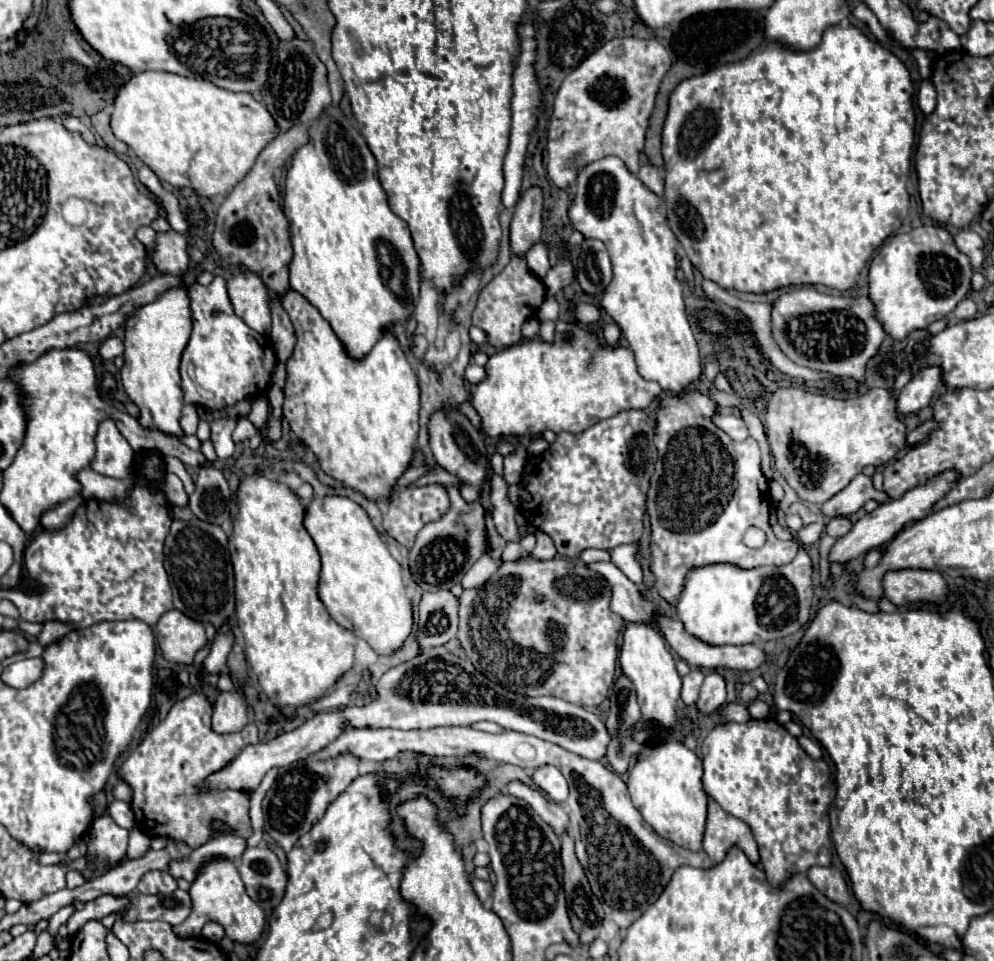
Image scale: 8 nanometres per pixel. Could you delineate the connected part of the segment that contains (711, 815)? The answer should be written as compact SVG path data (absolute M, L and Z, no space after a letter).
M711 799L703 835L703 849L715 863L719 863L731 845L739 845L751 863L759 861L757 843L753 839L751 827L747 827L747 823L743 823L741 819L725 813L719 803Z

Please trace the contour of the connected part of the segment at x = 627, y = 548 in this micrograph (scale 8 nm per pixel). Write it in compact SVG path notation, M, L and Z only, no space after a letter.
M619 545L607 551L611 555L611 561L633 581L633 583L641 583L643 579L643 571L639 567L639 563L635 561L635 547L631 545Z

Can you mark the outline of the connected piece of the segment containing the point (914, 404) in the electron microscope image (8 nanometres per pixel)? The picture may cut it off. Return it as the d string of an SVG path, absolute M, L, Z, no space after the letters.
M927 365L919 369L913 375L913 379L901 389L897 411L901 415L909 415L927 407L941 381L943 381L943 369L939 365Z

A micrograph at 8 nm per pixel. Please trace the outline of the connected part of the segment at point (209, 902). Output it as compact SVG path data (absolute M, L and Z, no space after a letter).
M211 859L211 861L203 863L203 867L199 867L197 879L191 883L189 891L191 891L191 899L193 899L193 911L181 925L173 927L173 931L179 937L199 937L201 929L207 921L215 921L215 923L223 925L227 937L233 941L239 941L239 943L253 943L261 937L261 931L265 927L265 913L261 911L261 907L255 901L251 901L235 863L231 863L229 859Z

